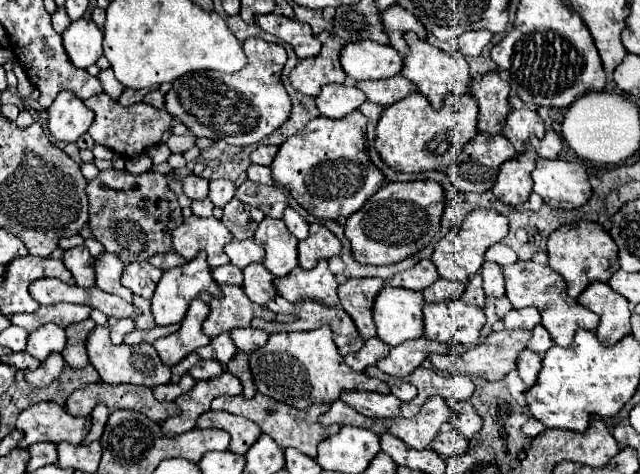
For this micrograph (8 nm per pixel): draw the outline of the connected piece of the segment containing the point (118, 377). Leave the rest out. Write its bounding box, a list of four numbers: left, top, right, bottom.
[86,326,194,400]

